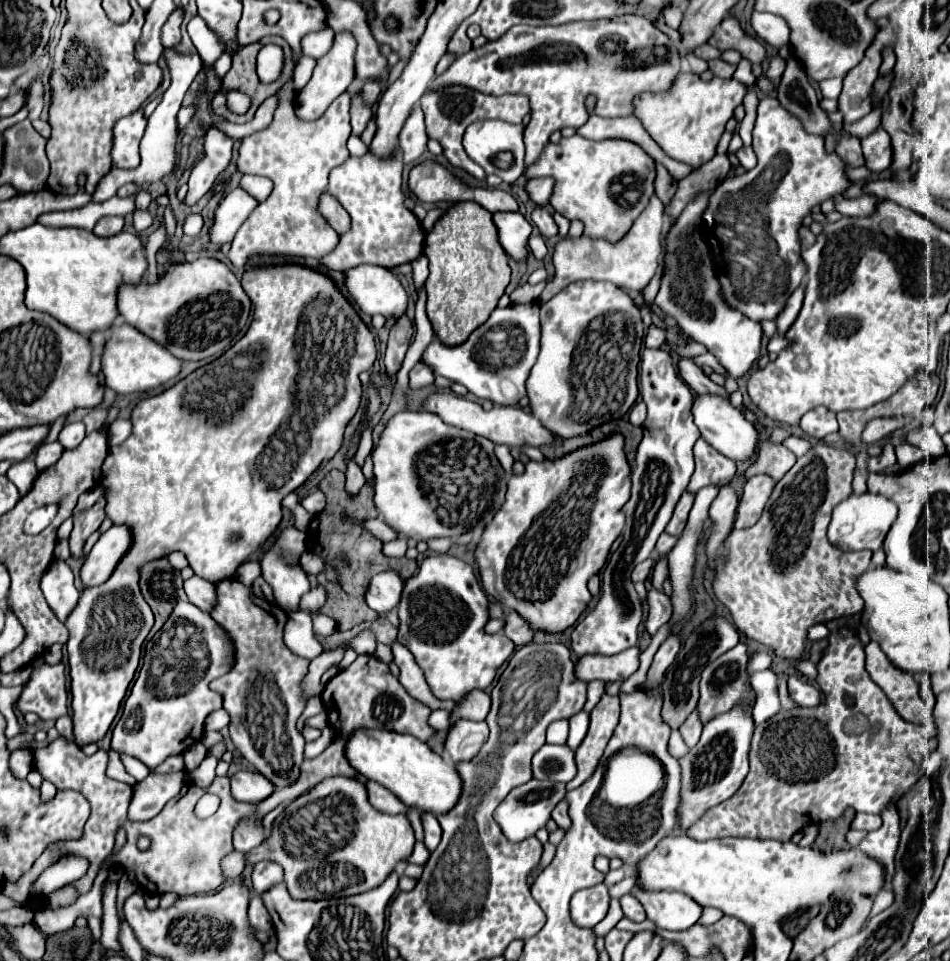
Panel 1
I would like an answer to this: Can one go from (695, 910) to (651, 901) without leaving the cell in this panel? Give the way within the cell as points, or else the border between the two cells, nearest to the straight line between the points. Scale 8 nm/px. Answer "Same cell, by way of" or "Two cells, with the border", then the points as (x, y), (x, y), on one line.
Same cell, by way of (667, 899)

